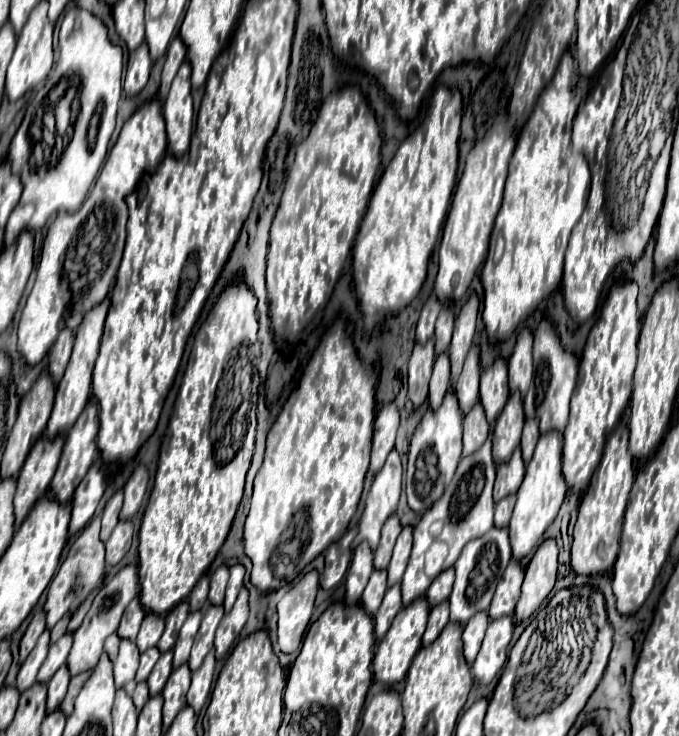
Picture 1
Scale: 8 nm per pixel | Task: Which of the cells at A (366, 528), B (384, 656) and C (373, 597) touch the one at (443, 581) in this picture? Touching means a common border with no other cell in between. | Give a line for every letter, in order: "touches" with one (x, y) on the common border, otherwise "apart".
A: apart
B: touches (428, 601)
C: apart

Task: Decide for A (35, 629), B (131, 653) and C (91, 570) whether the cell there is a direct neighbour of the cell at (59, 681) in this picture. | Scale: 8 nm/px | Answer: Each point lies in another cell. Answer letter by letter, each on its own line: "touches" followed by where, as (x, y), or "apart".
A: apart
B: apart
C: apart

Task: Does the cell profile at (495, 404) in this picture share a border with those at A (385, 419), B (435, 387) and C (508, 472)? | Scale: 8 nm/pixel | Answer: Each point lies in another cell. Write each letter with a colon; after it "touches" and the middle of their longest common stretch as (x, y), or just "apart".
A: apart
B: apart
C: apart

